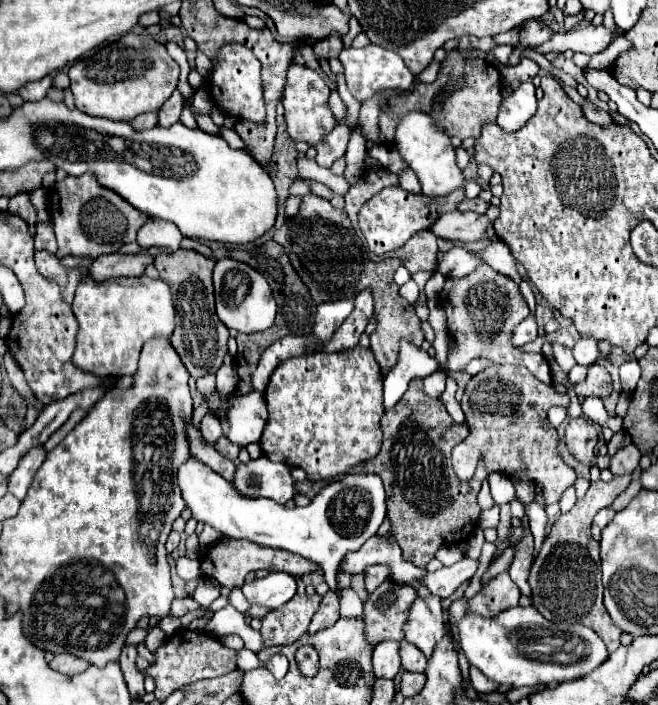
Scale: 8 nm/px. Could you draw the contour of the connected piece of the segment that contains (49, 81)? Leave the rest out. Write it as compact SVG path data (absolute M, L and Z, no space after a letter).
M45 76L39 82L29 82L27 86L23 86L19 90L19 96L23 100L41 100L41 98L45 98L45 94L51 86L53 86L53 76Z

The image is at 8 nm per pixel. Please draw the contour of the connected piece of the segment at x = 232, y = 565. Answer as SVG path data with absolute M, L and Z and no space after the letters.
M221 540L213 546L209 546L203 554L201 554L201 572L195 580L185 584L185 592L187 596L191 596L199 584L201 578L215 578L221 586L233 588L233 586L241 586L245 582L245 576L249 572L257 572L257 570L279 570L279 572L287 572L287 574L295 574L295 576L303 576L305 572L313 572L319 566L313 564L311 560L305 560L297 554L291 554L287 550L277 550L277 548L267 548L267 546L259 546L247 540Z

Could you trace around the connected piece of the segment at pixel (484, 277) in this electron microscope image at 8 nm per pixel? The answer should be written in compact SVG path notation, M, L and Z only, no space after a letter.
M479 268L463 278L447 278L445 288L439 294L439 304L447 312L449 334L459 344L459 348L449 356L447 366L440 364L441 369L455 372L475 358L487 358L497 364L525 366L541 382L551 382L551 370L543 354L523 354L509 342L513 328L529 316L527 302L511 278L495 272L493 268Z

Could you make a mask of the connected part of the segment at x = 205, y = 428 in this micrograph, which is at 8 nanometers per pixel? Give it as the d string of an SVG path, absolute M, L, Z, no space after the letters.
M205 414L205 416L203 416L199 430L201 430L203 440L205 440L207 444L211 444L211 446L215 446L215 440L219 440L219 436L223 436L221 424L219 424L219 420L217 420L213 414Z

